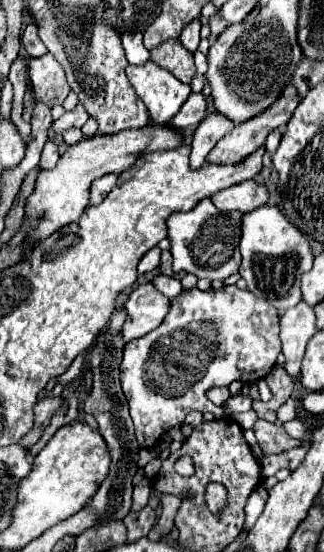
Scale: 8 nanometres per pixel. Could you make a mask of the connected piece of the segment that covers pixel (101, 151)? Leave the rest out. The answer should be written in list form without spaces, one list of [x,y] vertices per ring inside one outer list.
[[[147,125],[143,129],[129,129],[117,135],[95,135],[91,139],[81,139],[75,145],[69,145],[61,155],[53,169],[43,169],[35,181],[35,189],[25,201],[25,219],[31,215],[31,223],[35,223],[35,243],[47,239],[59,227],[77,221],[83,209],[89,205],[89,187],[91,181],[103,177],[107,173],[121,173],[129,169],[143,151],[159,151],[159,149],[175,149],[183,143],[183,137],[175,133],[171,127],[163,125]]]

